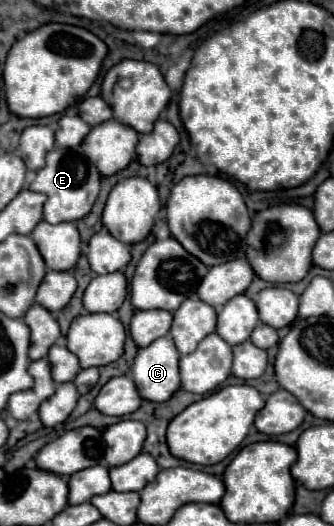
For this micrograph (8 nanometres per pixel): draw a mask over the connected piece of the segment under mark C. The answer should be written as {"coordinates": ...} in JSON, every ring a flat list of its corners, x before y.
{"coordinates":[[160,337,154,343,150,343,148,347,142,347,138,351,134,365,132,365,132,379,134,379,136,389,138,389,142,399,162,403,174,395,174,391,180,387,178,359,180,359,180,353,178,353,178,349,170,337]]}

